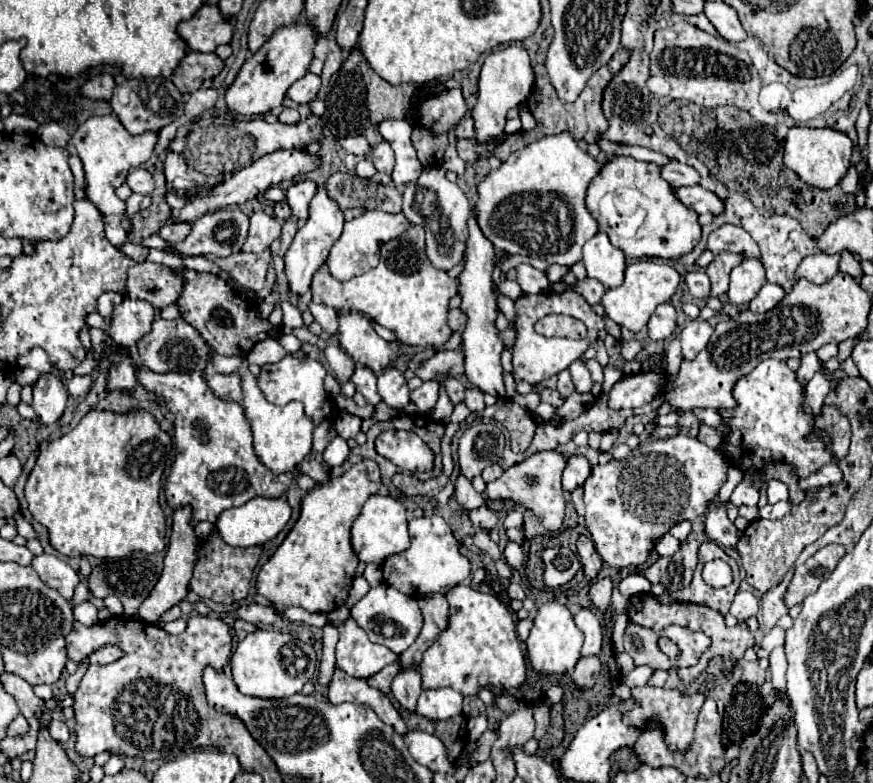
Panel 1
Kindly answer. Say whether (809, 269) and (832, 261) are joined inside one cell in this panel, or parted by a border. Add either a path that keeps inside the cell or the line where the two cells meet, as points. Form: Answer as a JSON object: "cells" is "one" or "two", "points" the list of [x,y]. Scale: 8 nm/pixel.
{"cells":"one","points":[[820,263]]}

